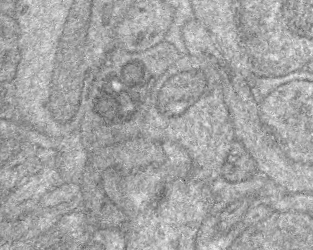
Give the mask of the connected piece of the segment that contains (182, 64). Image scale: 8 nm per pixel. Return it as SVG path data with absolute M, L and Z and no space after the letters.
M185 55L171 65L151 89L139 136L179 144L191 158L190 178L208 185L221 180L222 166L235 141L233 124L223 99L223 71L219 66Z

